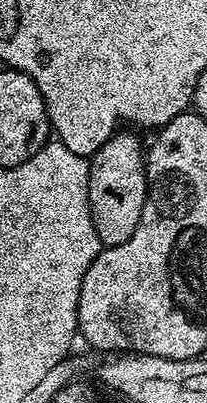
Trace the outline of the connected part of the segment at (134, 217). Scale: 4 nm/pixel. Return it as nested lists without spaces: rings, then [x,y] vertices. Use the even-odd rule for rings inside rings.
[[[130,129],[119,130],[95,155],[89,156],[90,172],[88,173],[88,205],[96,237],[103,247],[124,245],[136,225],[140,225],[140,213],[144,213],[146,204],[146,157],[144,143],[133,135]]]

